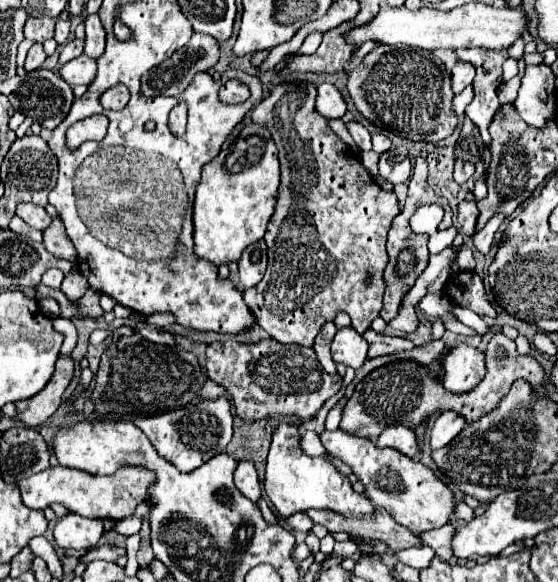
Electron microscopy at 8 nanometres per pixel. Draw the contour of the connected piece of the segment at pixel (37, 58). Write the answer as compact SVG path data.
M34 44L34 46L30 48L30 52L28 52L28 58L26 58L26 64L24 64L24 68L26 68L28 72L32 72L32 70L40 68L44 60L46 60L46 52L44 52L42 44Z

